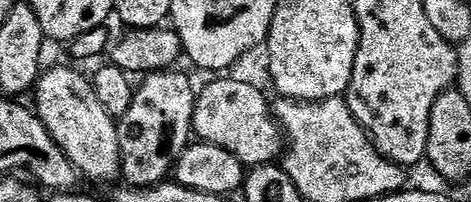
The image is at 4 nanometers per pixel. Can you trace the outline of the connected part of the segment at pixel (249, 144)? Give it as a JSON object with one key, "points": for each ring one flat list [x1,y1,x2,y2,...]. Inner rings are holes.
{"points":[[219,78,210,86,202,90,202,94,196,97,196,109,192,114,193,133,203,143,213,144,228,150,234,154,245,166,257,164,270,164,281,159,286,148,284,133,279,124,276,123,273,105,268,104,267,95,263,91,255,89,254,86,246,86,245,83,234,82,227,78]]}

